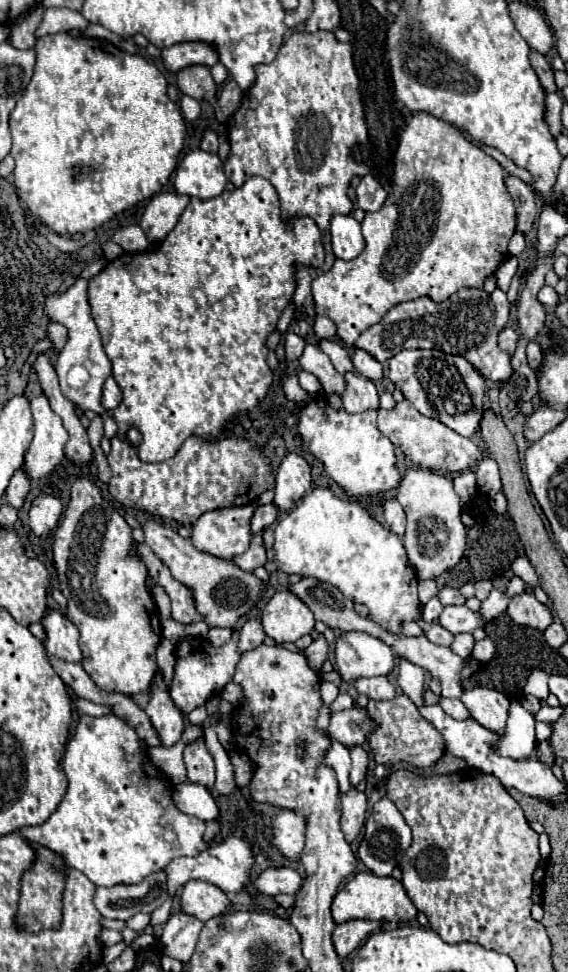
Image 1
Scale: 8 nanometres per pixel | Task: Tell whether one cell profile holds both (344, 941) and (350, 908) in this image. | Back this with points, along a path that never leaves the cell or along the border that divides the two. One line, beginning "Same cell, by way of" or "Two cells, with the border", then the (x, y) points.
Two cells, with the border (336, 924), (346, 923), (347, 921), (352, 921), (355, 919), (366, 919), (375, 921)

